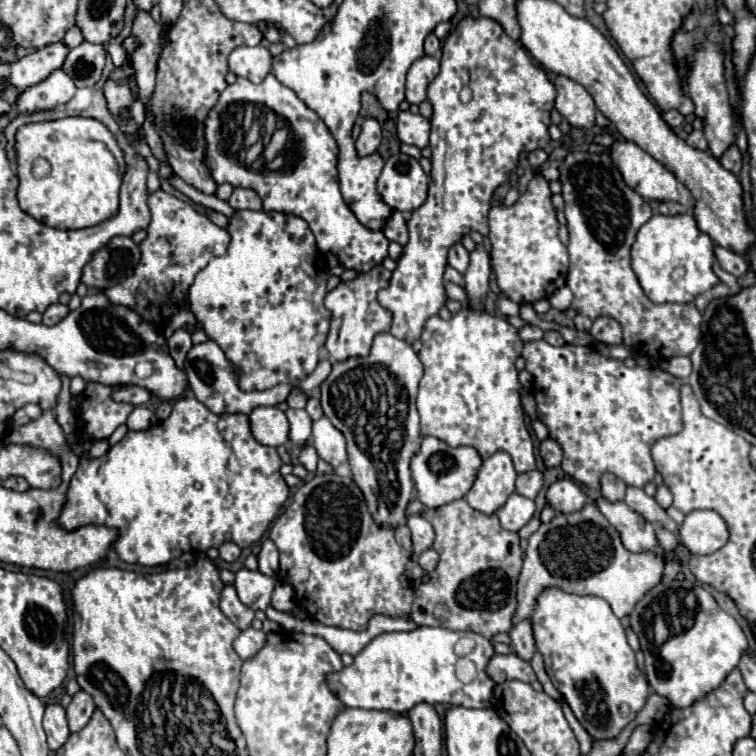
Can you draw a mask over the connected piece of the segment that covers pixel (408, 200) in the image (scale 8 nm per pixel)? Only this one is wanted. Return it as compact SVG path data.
M398 153L386 161L378 177L378 193L388 207L396 211L414 211L424 203L426 191L428 175L414 157Z

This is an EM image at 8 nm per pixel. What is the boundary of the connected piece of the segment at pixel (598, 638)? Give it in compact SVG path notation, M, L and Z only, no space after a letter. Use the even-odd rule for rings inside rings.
M548 587L538 595L530 623L534 629L536 649L544 657L546 673L574 711L580 725L592 735L592 739L616 737L642 709L648 697L648 681L640 675L634 651L626 639L626 631L620 619L612 613L610 605L600 597L580 597L556 587Z

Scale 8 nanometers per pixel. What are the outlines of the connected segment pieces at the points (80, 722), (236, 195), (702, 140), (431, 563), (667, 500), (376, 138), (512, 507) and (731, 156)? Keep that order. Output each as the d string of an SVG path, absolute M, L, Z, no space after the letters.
M78 691L72 697L72 703L66 709L70 731L72 733L78 733L90 721L90 717L92 717L94 711L96 711L96 705L94 705L92 697L88 693L84 693L84 691Z
M236 187L232 197L228 199L230 207L236 209L236 211L242 211L242 209L252 209L252 211L260 211L262 209L262 201L260 197L256 195L256 191L252 189L242 189L242 187Z
M692 131L692 133L688 135L686 143L688 143L690 147L700 149L700 151L708 151L708 143L706 143L706 137L704 137L702 131Z
M426 549L418 555L418 563L424 571L432 571L438 565L438 553L434 549Z
M658 485L654 499L656 499L656 503L658 503L662 509L668 509L668 507L672 505L672 493L670 493L670 489L668 489L666 485Z
M364 117L364 121L362 121L362 133L356 139L358 155L370 155L370 153L374 153L378 149L380 141L382 141L380 123L374 117Z
M512 493L512 497L506 501L502 509L498 509L496 515L500 519L500 525L504 525L504 529L520 531L532 519L534 511L536 511L536 505L532 499Z
M730 145L722 157L718 159L720 165L728 171L732 171L734 175L740 175L740 169L742 169L742 151L738 149L738 145Z

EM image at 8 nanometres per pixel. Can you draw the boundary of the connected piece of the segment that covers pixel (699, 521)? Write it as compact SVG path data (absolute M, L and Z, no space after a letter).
M692 511L680 527L680 541L690 553L710 555L728 543L730 531L716 511Z

